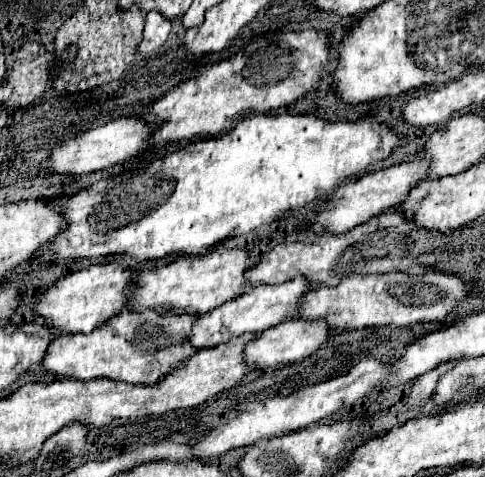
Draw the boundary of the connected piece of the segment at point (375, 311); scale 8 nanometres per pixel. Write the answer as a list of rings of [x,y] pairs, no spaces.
[[[404,272],[390,274],[352,274],[338,286],[308,290],[298,306],[300,320],[326,320],[332,328],[364,328],[364,326],[406,326],[416,322],[444,320],[456,302],[466,294],[466,286],[456,276],[422,274],[408,276]]]

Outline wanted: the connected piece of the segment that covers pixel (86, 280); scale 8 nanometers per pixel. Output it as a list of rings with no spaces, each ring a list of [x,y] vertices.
[[[116,262],[104,266],[88,266],[78,272],[66,274],[54,286],[50,286],[34,302],[34,314],[40,316],[50,328],[64,334],[92,332],[100,322],[112,318],[124,308],[124,290],[134,282],[132,270],[122,268]]]

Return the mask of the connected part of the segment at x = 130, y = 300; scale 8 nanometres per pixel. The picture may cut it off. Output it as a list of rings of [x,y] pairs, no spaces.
[[[214,250],[204,256],[178,256],[174,262],[158,266],[156,270],[142,270],[134,286],[126,292],[126,306],[134,312],[156,310],[162,314],[182,312],[182,314],[206,314],[226,300],[232,300],[250,286],[246,286],[244,270],[248,268],[250,256],[244,250]]]

